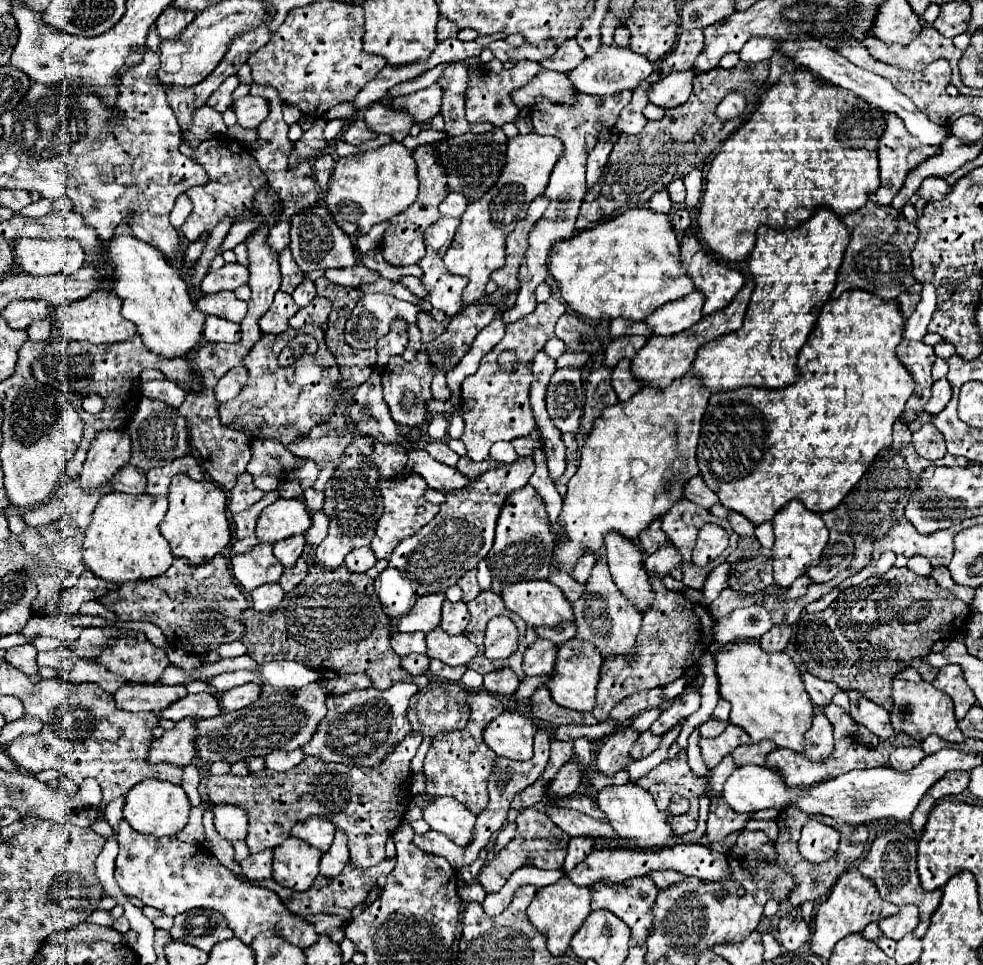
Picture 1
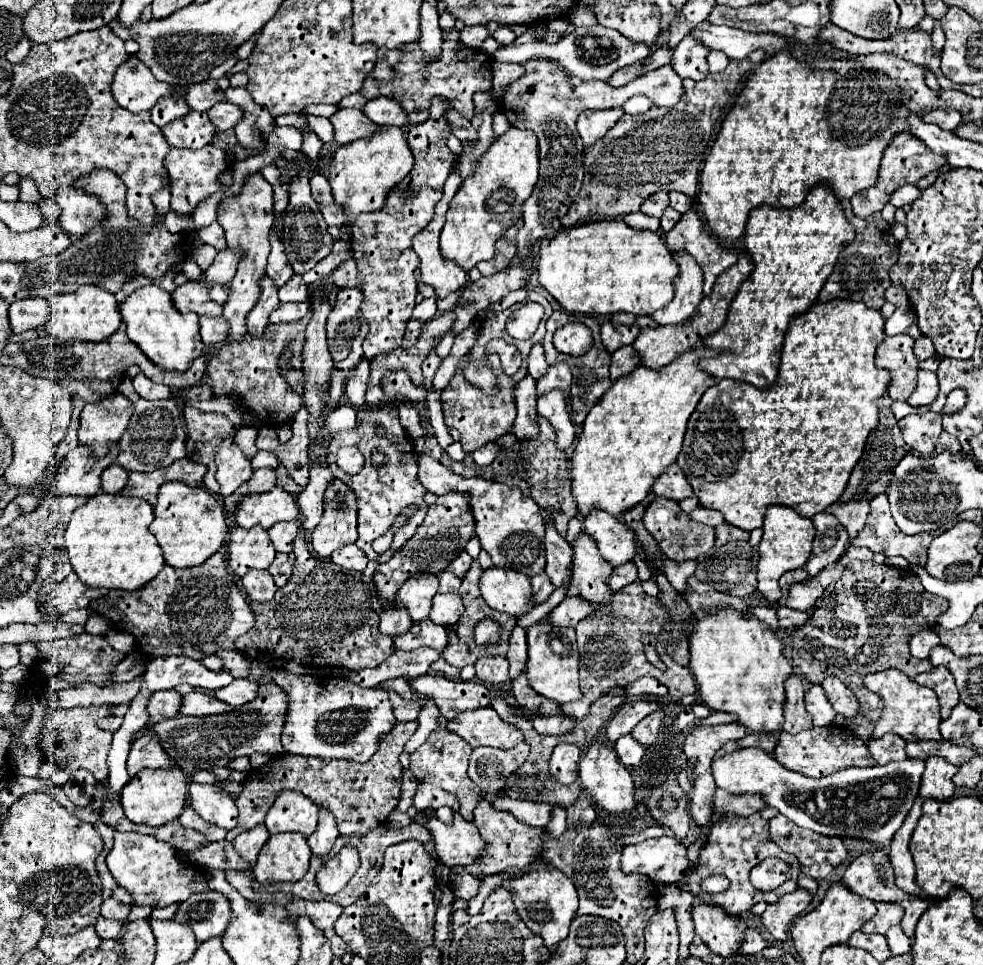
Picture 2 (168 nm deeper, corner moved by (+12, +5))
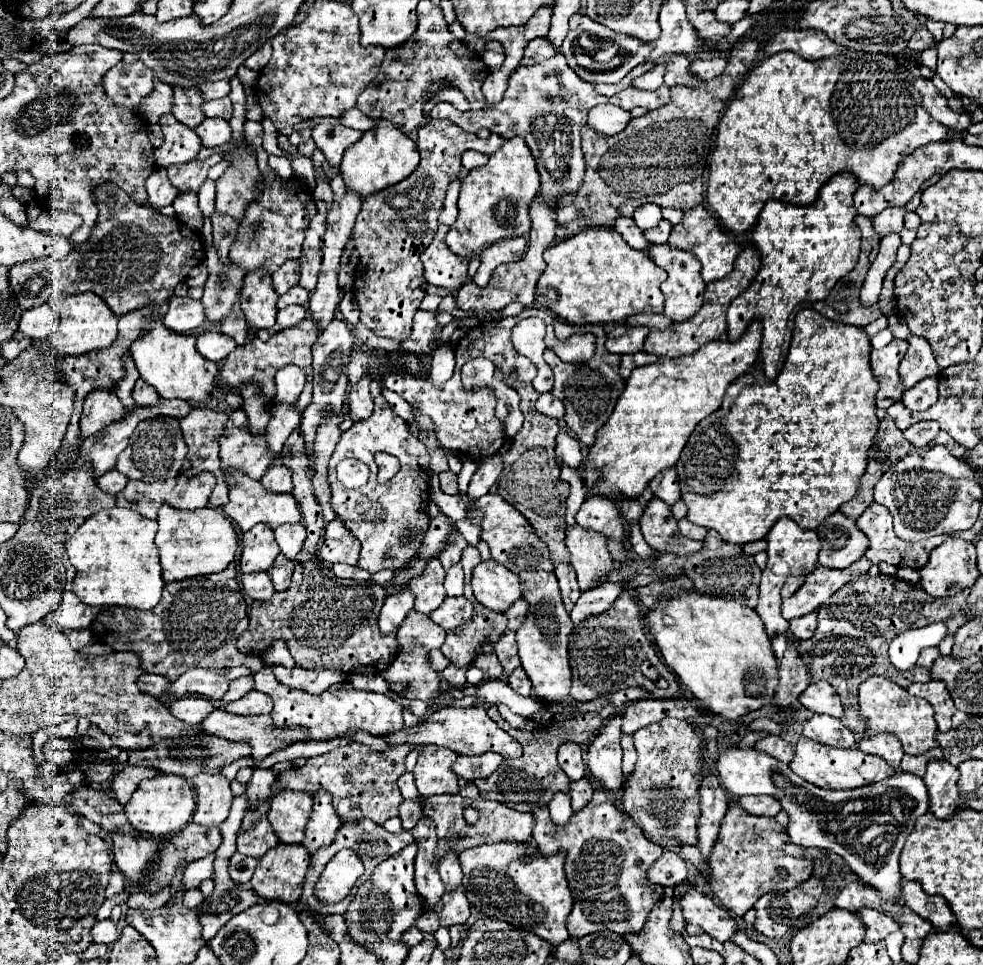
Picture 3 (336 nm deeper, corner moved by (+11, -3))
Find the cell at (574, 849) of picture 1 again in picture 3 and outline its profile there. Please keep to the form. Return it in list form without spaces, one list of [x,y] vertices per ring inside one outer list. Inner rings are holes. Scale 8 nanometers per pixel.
[[[581,779],[581,781],[575,781],[570,785],[570,797],[571,806],[574,813],[577,813],[583,807],[589,803],[589,799],[592,798],[593,787],[587,779]]]

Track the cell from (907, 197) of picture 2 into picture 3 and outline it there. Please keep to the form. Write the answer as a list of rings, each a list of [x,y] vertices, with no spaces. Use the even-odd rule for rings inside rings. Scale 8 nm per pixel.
[[[889,207],[881,211],[877,217],[873,217],[873,225],[879,233],[879,237],[891,233],[891,231],[901,231],[903,229],[903,219],[905,219],[905,207]]]

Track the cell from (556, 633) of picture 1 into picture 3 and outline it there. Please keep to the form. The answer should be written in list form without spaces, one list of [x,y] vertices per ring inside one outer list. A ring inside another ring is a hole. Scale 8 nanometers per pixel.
[[[601,583],[599,587],[595,589],[589,589],[585,593],[581,593],[577,605],[573,607],[573,611],[569,613],[573,623],[581,623],[593,615],[601,615],[605,613],[613,601],[625,591],[623,585],[613,585],[613,583]]]

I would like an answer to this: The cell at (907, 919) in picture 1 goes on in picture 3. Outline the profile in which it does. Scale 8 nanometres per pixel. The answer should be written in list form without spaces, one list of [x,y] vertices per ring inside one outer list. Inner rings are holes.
[[[863,907],[857,911],[857,915],[863,919],[865,927],[867,927],[867,935],[865,935],[865,943],[877,943],[883,941],[887,935],[899,931],[897,921],[893,921],[893,917],[877,911],[877,909],[869,909]]]

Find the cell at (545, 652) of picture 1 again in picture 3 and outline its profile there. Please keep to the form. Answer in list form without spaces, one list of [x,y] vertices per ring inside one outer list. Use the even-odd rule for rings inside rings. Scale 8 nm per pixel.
[[[505,631],[499,637],[499,641],[495,645],[495,653],[497,653],[497,657],[499,657],[499,661],[501,661],[507,675],[513,673],[513,669],[517,669],[521,665],[519,655],[517,655],[517,641],[515,641],[513,631]]]

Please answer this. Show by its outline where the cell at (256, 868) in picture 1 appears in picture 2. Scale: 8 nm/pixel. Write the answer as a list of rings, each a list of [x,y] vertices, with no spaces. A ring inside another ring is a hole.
[[[258,823],[256,829],[250,829],[250,831],[240,833],[240,835],[234,839],[234,847],[236,847],[236,851],[238,851],[250,865],[254,865],[254,863],[256,863],[256,857],[258,857],[258,853],[260,853],[260,849],[262,849],[262,845],[268,841],[268,837],[270,837],[270,833],[268,833],[266,825],[264,825],[264,823]]]

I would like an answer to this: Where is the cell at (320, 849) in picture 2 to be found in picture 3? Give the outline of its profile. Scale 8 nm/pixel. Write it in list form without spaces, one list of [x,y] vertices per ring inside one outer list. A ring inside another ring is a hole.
[[[319,791],[317,795],[313,795],[313,799],[315,799],[313,813],[305,827],[305,841],[303,841],[303,847],[309,853],[331,845],[337,829],[341,827],[341,821],[331,805],[331,795]]]

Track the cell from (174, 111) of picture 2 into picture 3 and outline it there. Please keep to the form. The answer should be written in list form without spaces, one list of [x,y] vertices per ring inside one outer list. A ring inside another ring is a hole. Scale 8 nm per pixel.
[[[161,81],[155,83],[155,89],[149,97],[145,97],[141,101],[141,117],[147,121],[147,123],[157,123],[161,115],[165,115],[167,111],[171,111],[171,105],[173,103],[173,89]]]

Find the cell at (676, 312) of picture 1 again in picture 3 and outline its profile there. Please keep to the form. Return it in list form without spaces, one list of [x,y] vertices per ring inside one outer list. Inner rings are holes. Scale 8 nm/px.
[[[669,243],[663,245],[651,245],[649,247],[649,257],[667,271],[667,281],[661,285],[661,291],[665,295],[665,317],[669,317],[673,323],[681,323],[689,317],[693,317],[701,305],[703,305],[703,293],[705,293],[705,283],[701,281],[701,265],[697,259],[681,249],[671,247]]]

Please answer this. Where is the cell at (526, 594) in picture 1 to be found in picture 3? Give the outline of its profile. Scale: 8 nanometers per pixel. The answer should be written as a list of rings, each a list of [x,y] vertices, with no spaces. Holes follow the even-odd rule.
[[[493,559],[477,565],[471,585],[475,599],[495,613],[505,613],[505,609],[509,609],[523,595],[519,577]]]

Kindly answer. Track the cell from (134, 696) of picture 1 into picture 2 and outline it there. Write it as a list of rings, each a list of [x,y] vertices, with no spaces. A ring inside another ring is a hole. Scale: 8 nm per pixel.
[[[174,689],[152,693],[148,713],[150,713],[150,725],[162,721],[162,719],[172,719],[180,715],[180,705],[182,705],[182,695]]]

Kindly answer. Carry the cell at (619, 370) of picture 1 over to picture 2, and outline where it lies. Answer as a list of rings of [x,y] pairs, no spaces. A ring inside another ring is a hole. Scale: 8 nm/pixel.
[[[620,347],[616,353],[612,353],[612,365],[610,365],[612,381],[632,373],[638,365],[640,365],[640,355],[634,351],[634,347]]]

